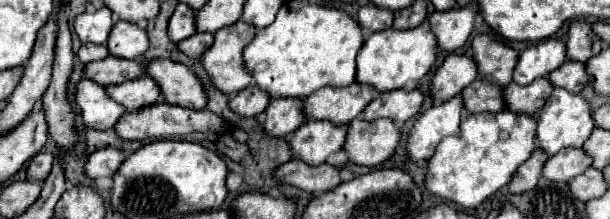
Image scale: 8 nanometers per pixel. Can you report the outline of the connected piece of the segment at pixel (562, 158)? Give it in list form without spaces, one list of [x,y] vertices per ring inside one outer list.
[[[568,149],[552,155],[542,169],[542,177],[556,183],[568,183],[590,167],[592,159],[582,149]]]

